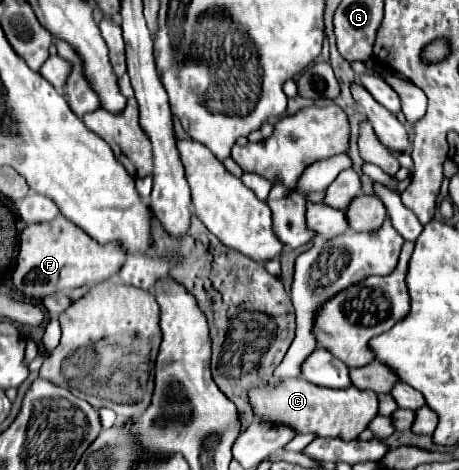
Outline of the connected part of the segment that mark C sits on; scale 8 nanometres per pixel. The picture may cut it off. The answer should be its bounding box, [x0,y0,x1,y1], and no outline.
[249,379,379,441]

